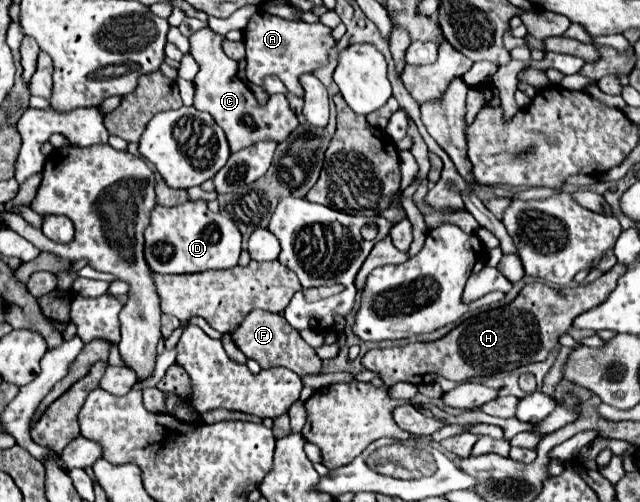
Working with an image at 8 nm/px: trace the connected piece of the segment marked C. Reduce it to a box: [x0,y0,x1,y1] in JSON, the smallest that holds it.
[189,28,297,152]

